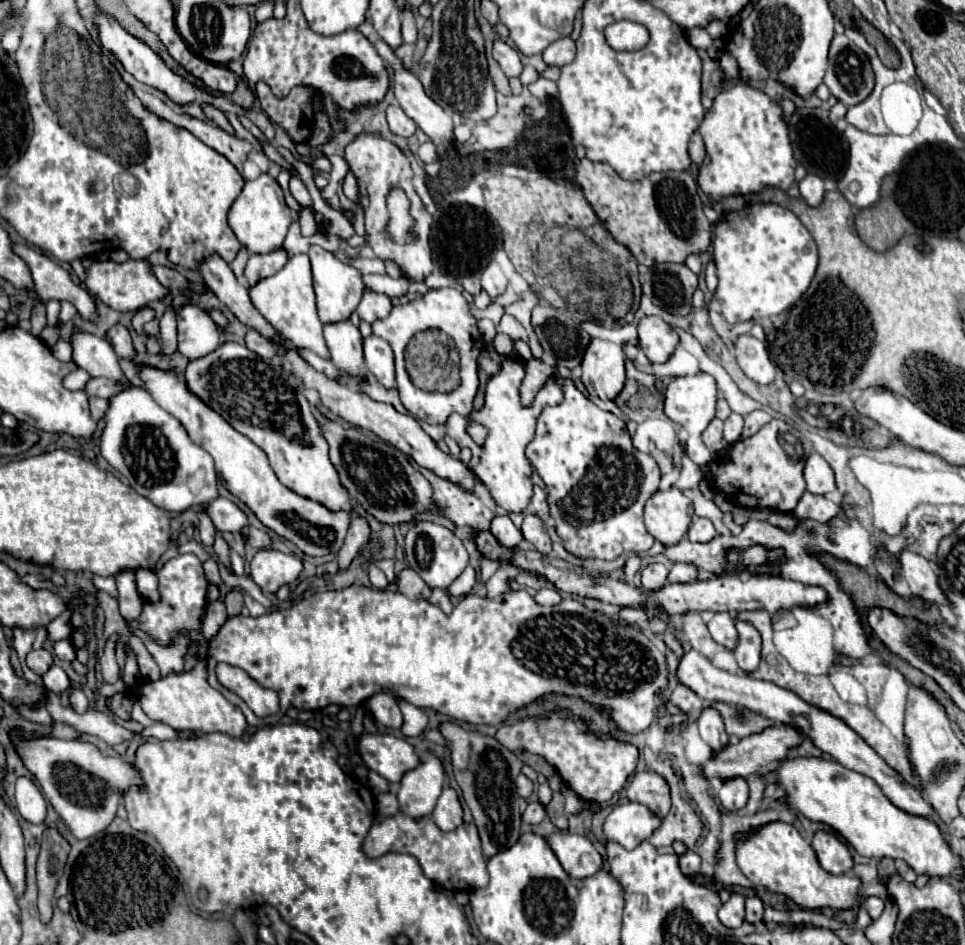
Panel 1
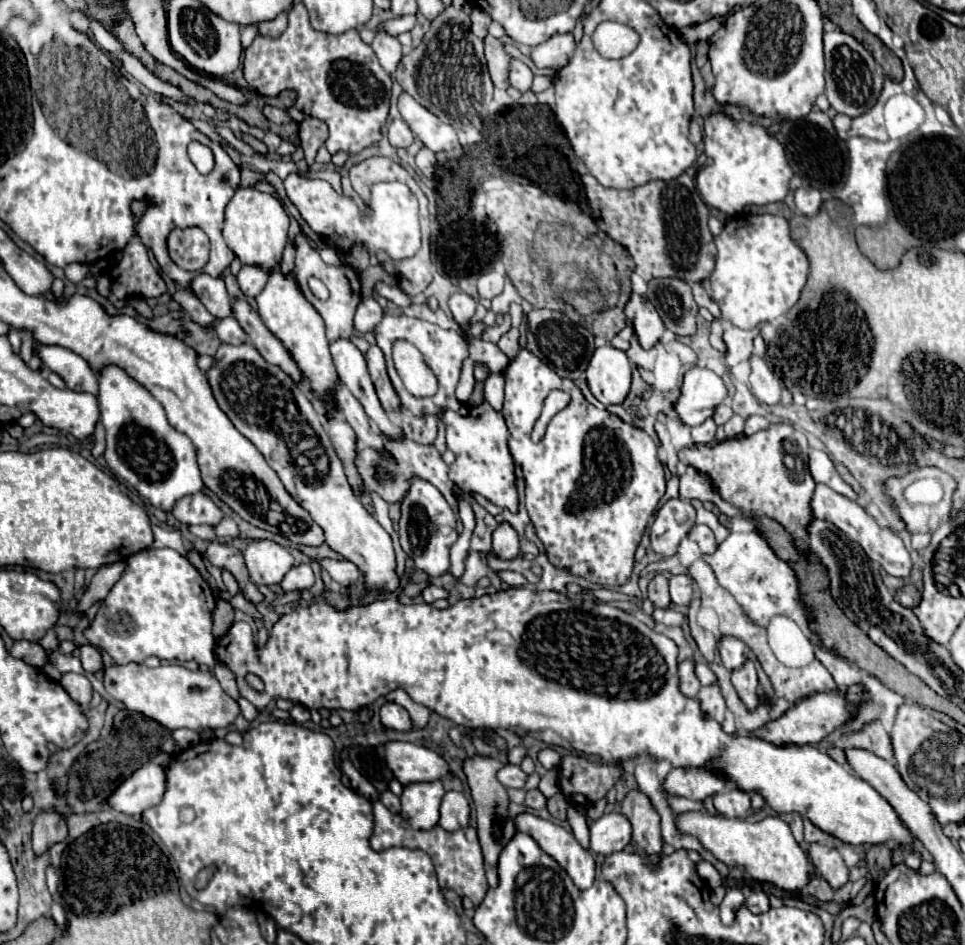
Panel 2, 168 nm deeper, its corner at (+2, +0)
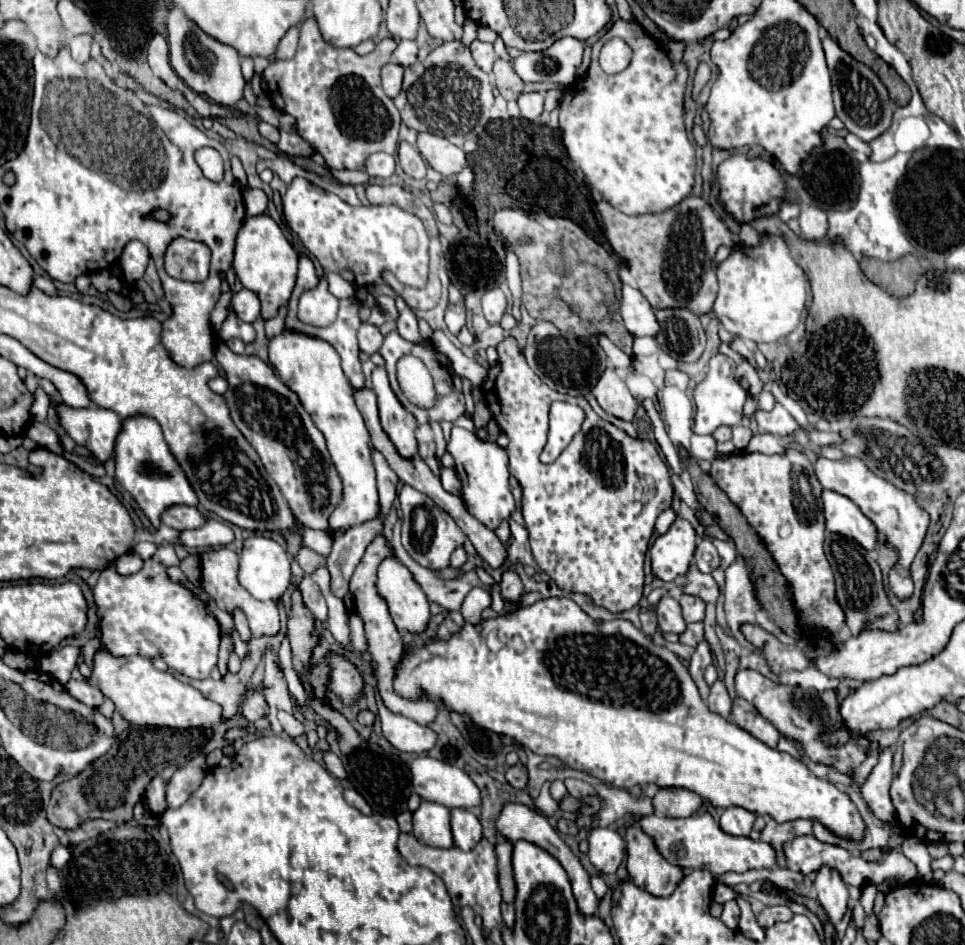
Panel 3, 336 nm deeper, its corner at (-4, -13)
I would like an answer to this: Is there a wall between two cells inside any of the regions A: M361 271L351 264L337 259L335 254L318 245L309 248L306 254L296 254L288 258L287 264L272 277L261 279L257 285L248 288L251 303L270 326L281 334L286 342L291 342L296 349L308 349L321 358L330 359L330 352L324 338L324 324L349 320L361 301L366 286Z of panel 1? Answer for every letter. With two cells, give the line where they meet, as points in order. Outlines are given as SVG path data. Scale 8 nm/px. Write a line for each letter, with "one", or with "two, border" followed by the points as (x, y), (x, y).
A: two, border (306, 253), (309, 259), (315, 306), (318, 317), (323, 324)

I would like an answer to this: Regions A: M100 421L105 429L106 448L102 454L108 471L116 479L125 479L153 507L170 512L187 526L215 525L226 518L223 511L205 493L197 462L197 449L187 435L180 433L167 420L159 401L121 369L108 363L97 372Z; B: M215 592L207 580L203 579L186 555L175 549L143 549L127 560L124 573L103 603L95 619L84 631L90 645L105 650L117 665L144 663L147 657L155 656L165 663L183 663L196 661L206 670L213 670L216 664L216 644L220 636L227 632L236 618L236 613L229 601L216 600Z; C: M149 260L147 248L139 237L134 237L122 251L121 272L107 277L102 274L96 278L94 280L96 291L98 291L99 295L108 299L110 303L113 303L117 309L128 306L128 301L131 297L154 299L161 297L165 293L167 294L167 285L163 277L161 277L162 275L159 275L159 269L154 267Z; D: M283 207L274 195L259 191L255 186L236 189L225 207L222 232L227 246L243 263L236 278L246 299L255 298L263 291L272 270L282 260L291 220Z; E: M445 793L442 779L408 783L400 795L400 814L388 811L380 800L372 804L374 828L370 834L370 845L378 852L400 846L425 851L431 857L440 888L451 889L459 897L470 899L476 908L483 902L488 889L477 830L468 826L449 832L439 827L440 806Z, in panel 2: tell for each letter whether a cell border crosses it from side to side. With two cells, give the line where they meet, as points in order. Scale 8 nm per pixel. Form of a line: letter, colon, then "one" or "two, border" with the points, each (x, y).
A: two, border (200, 492), (183, 496), (172, 507), (171, 511)
B: two, border (216, 600), (212, 611), (211, 631), (218, 639)
C: one
D: two, border (243, 265), (258, 264), (271, 270)
E: two, border (400, 814), (416, 829), (430, 828), (438, 824)

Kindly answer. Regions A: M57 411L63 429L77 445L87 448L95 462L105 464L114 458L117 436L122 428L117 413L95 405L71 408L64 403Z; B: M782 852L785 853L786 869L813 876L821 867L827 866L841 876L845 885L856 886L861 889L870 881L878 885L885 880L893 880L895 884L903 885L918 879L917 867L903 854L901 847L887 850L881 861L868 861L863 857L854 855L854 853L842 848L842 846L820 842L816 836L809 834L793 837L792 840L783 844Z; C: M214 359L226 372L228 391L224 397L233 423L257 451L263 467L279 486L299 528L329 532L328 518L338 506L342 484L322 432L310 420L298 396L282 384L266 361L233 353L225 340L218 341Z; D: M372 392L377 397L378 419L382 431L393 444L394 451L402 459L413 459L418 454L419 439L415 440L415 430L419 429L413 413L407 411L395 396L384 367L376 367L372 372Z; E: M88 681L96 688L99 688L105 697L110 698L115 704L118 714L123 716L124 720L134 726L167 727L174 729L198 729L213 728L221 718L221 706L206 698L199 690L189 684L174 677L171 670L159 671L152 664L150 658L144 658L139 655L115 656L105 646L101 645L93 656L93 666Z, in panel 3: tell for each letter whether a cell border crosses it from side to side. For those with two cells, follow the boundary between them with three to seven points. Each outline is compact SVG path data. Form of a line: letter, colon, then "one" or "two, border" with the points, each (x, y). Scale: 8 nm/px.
A: one
B: one
C: one
D: one
E: one

